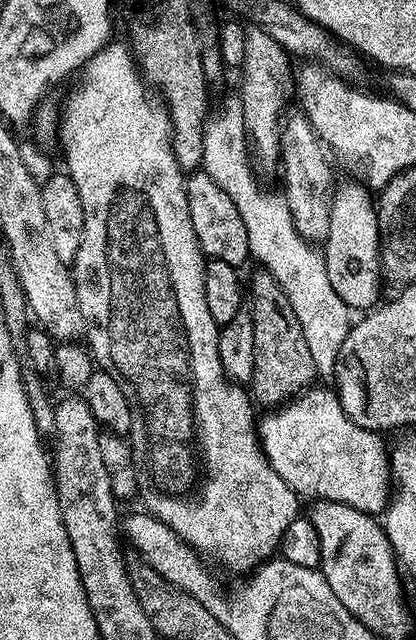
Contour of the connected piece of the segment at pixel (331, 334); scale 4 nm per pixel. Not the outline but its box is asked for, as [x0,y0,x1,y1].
[201,95,351,377]

